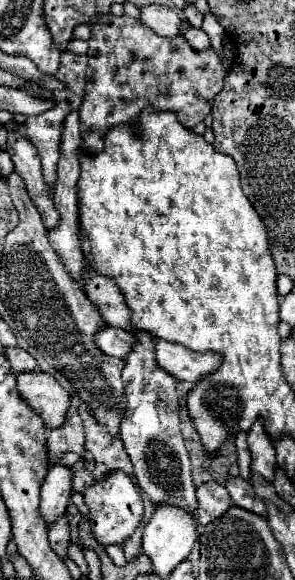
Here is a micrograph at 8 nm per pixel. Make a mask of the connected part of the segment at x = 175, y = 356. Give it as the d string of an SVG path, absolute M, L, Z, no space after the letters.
M156 340L156 364L178 380L198 382L204 374L216 370L216 354L192 352L182 344L172 344L166 340Z

